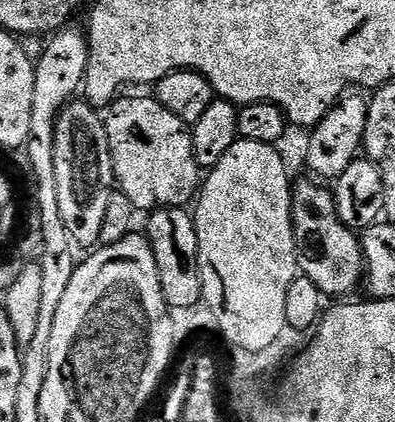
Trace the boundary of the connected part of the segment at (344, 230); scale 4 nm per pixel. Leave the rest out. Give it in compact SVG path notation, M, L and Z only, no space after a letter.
M316 181L296 183L293 186L293 235L297 253L297 269L321 289L322 295L341 300L366 277L365 257L360 237L355 230L343 224L336 210L334 191L324 190Z

